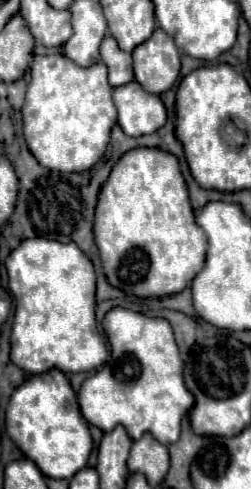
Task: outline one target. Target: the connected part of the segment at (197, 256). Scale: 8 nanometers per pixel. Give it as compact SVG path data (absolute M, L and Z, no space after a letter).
M136 147L124 153L102 185L94 217L94 239L110 285L138 297L182 291L204 267L206 235L196 227L188 189L172 153Z

